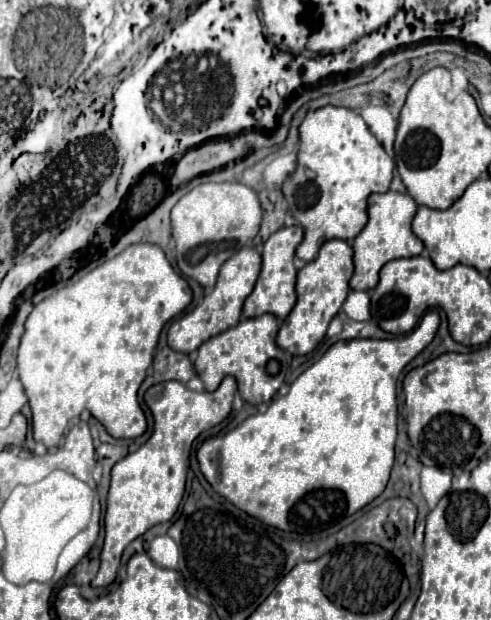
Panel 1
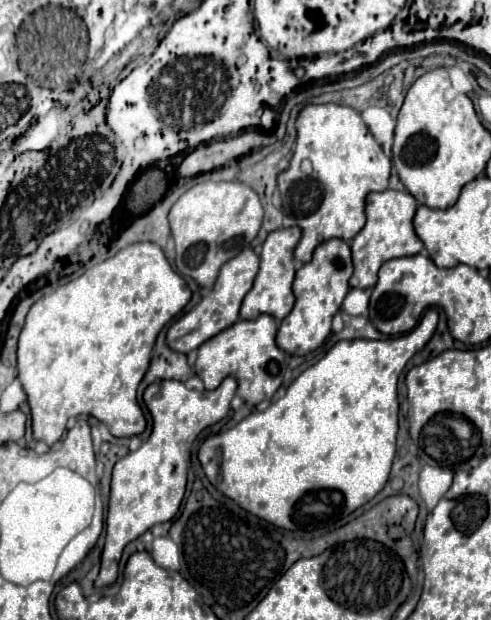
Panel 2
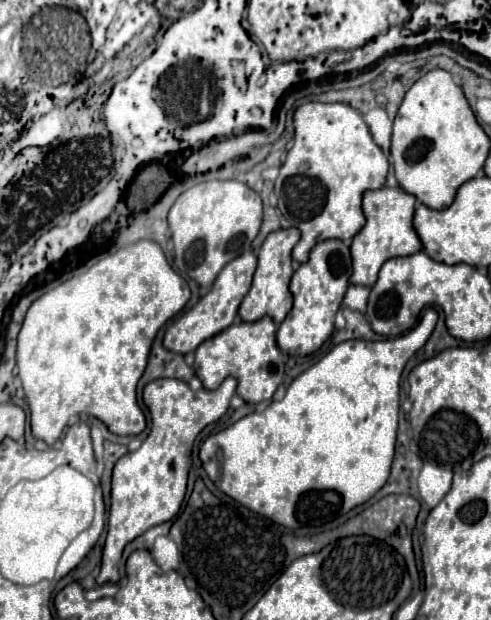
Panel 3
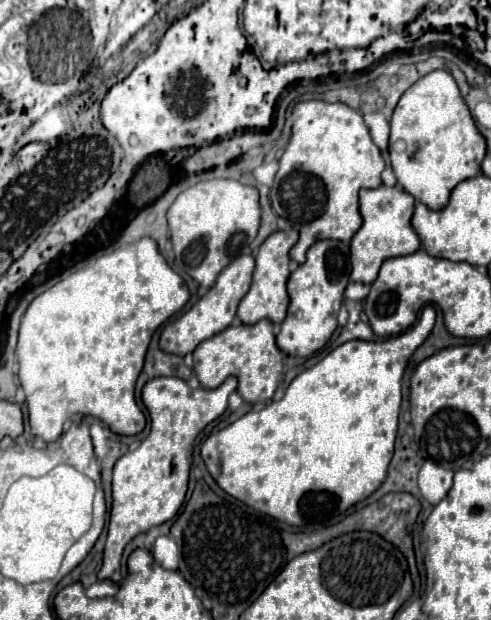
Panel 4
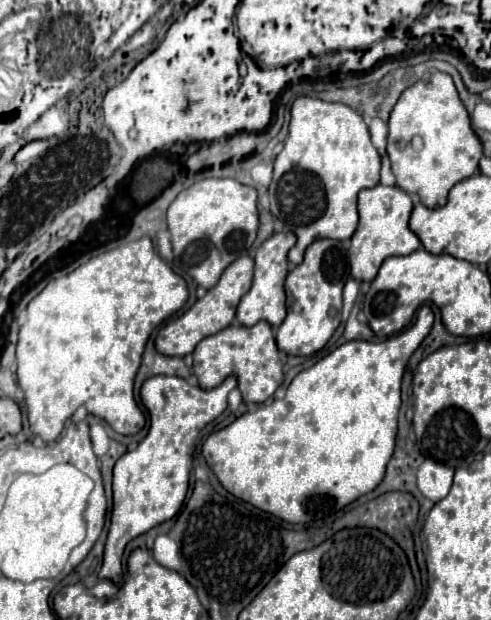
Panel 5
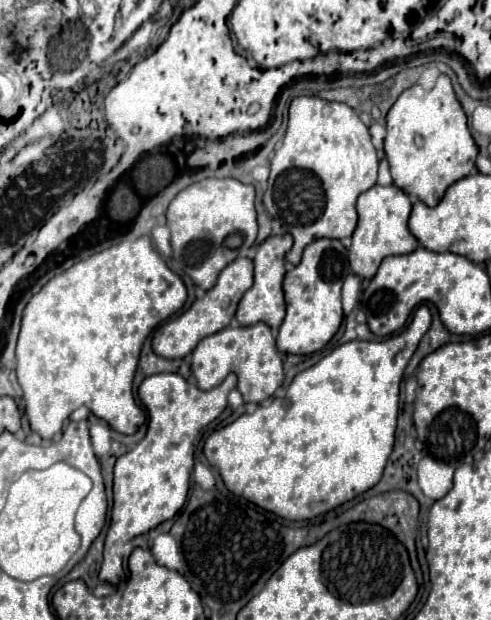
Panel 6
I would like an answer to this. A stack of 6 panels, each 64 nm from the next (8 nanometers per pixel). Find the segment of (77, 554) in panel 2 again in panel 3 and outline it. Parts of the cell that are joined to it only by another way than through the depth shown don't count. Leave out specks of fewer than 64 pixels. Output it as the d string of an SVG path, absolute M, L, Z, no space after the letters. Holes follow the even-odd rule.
M96 516L94 522L92 522L92 526L90 526L86 532L82 532L80 536L76 536L76 540L74 540L74 542L68 546L68 550L62 554L56 576L64 576L64 574L70 572L72 568L76 568L76 566L84 560L84 556L90 552L90 548L96 544L96 540L100 538L102 530L104 530L104 516L102 516L102 518Z

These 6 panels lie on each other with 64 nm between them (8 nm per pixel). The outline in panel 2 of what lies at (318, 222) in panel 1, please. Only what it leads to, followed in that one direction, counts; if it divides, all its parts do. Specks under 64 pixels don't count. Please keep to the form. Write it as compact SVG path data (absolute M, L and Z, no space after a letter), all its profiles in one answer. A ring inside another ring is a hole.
M308 104L300 110L296 120L296 148L290 158L290 166L278 174L278 192L282 198L282 210L290 216L302 230L302 240L294 250L294 258L308 262L314 248L330 238L352 240L366 224L364 200L368 192L382 192L388 188L390 178L390 158L384 156L380 144L366 128L360 112L342 104Z

